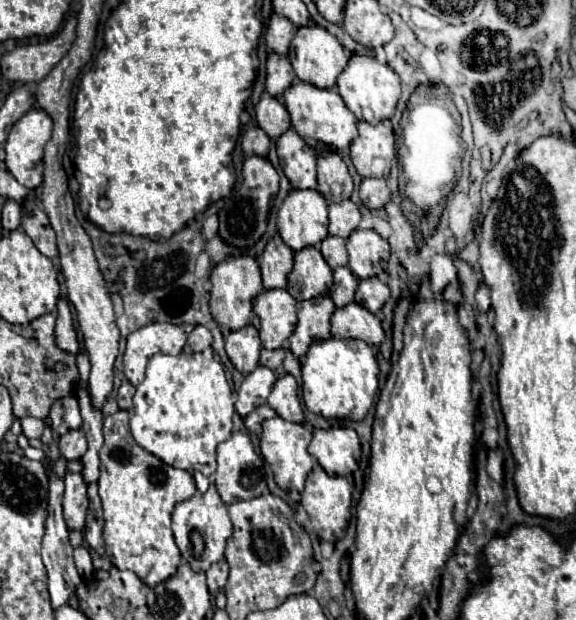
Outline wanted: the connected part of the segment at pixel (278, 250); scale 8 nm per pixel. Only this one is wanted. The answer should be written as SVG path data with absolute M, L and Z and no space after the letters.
M274 235L260 255L258 265L264 279L264 289L286 289L288 275L294 267L294 251L280 239L280 235Z

